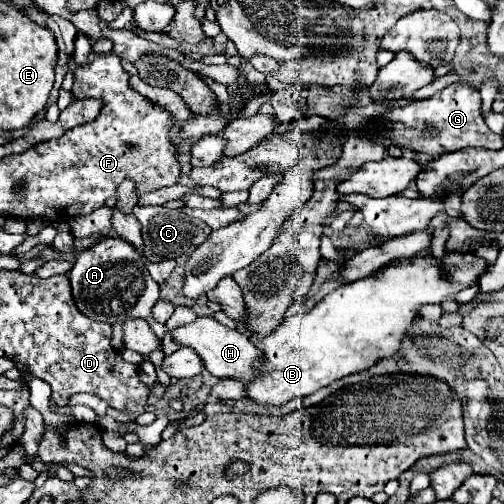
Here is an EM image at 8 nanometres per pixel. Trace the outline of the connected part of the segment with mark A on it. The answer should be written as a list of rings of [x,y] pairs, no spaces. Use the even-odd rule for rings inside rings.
[[[110,237],[110,239],[102,239],[94,247],[82,251],[76,257],[74,267],[70,269],[68,279],[72,283],[74,301],[86,317],[90,317],[94,321],[104,321],[110,325],[140,317],[150,323],[158,341],[164,339],[166,325],[154,321],[154,317],[152,317],[152,307],[160,297],[160,287],[150,277],[142,255],[128,241]]]

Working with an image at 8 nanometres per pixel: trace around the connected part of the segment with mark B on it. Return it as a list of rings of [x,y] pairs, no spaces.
[[[448,253],[444,267],[446,277],[432,257],[398,261],[378,273],[338,287],[312,311],[286,317],[268,337],[256,341],[262,355],[254,365],[256,377],[246,383],[246,397],[258,405],[284,405],[396,353],[420,305],[442,303],[448,295],[454,297],[488,269],[472,253]]]

